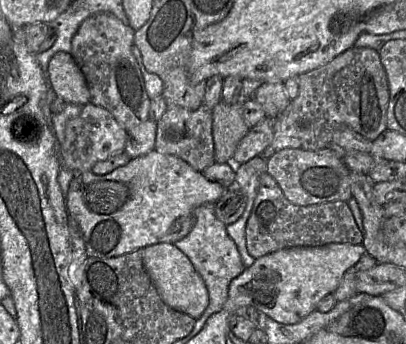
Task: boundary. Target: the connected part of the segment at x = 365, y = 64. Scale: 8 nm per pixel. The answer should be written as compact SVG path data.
M351 47L329 63L298 76L298 96L291 100L285 110L276 118L274 138L259 155L266 160L285 148L321 150L333 146L333 134L339 127L346 126L370 141L374 141L387 129L389 88L379 51L372 48Z

